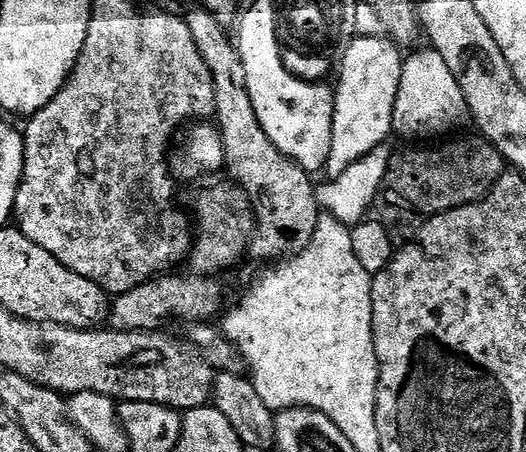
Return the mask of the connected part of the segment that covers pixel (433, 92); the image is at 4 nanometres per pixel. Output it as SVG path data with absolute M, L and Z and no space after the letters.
M424 48L416 51L421 53L408 55L413 57L403 58L402 79L398 83L398 95L394 99L392 112L392 133L395 136L440 139L448 135L443 133L458 128L470 117L462 87L458 87L458 79L454 79L454 71L446 67L446 59L442 59L435 49Z

